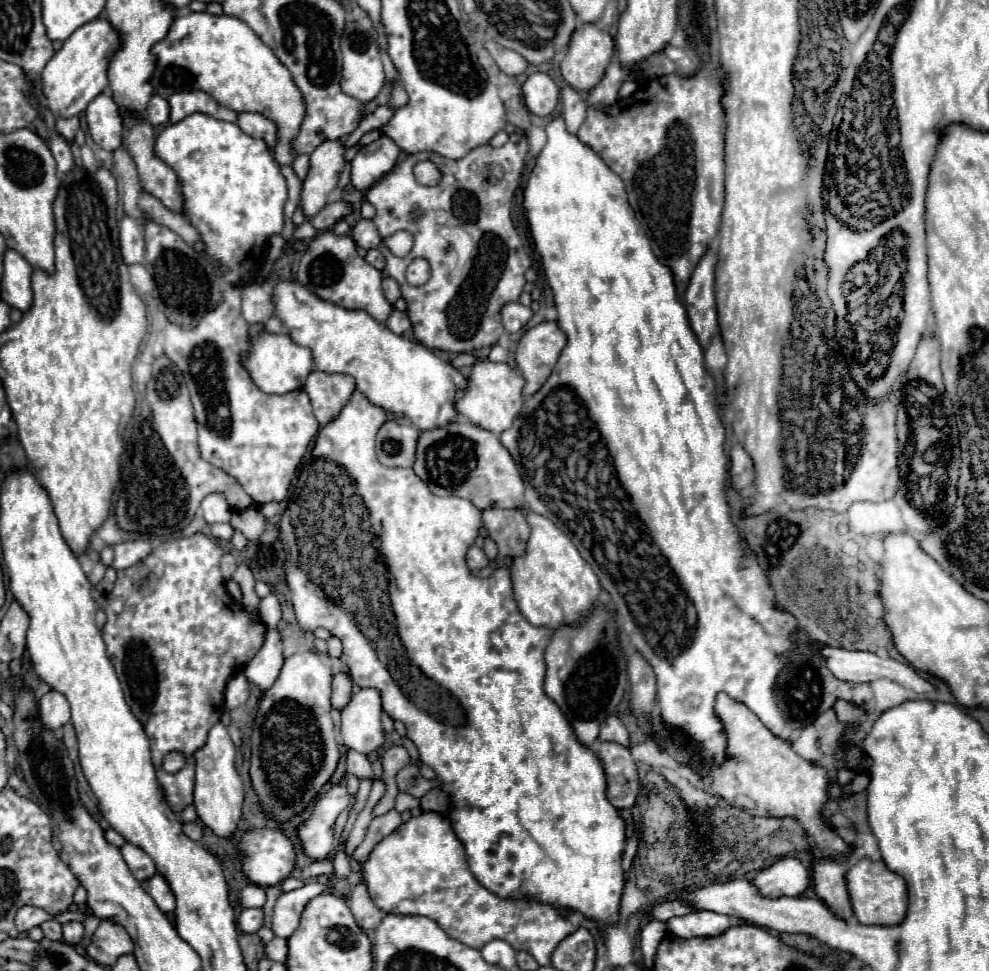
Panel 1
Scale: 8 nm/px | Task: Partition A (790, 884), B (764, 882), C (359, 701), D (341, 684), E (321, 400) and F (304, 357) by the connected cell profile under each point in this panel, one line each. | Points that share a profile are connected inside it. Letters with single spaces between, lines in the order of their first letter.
A B
C
D
E
F

